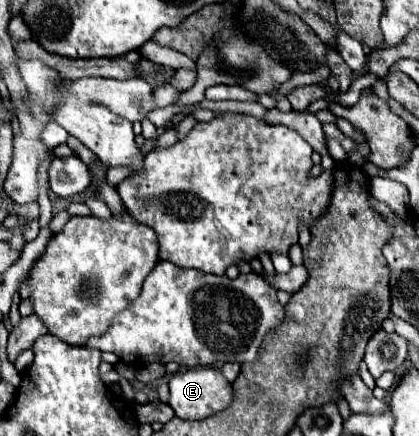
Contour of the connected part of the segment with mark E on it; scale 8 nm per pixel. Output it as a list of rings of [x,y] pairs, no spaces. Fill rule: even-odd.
[[[193,367],[177,371],[169,377],[169,405],[179,419],[207,419],[231,403],[231,383],[213,367]]]

